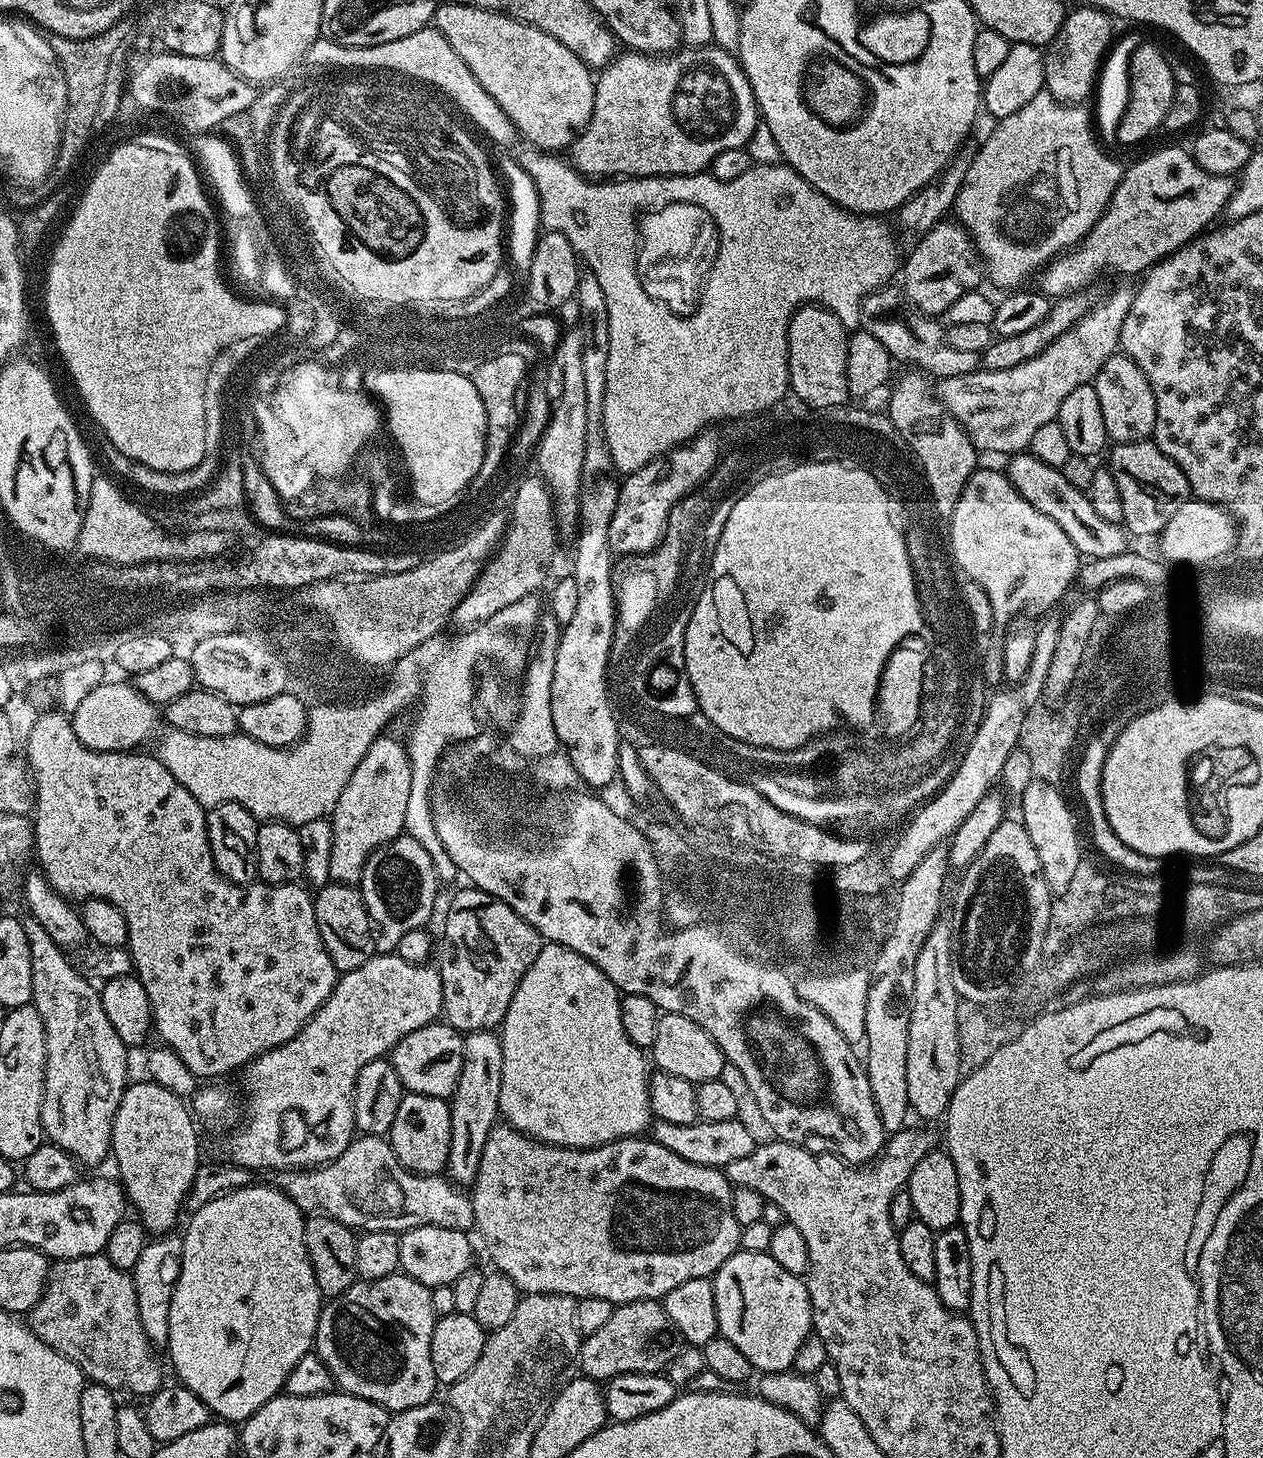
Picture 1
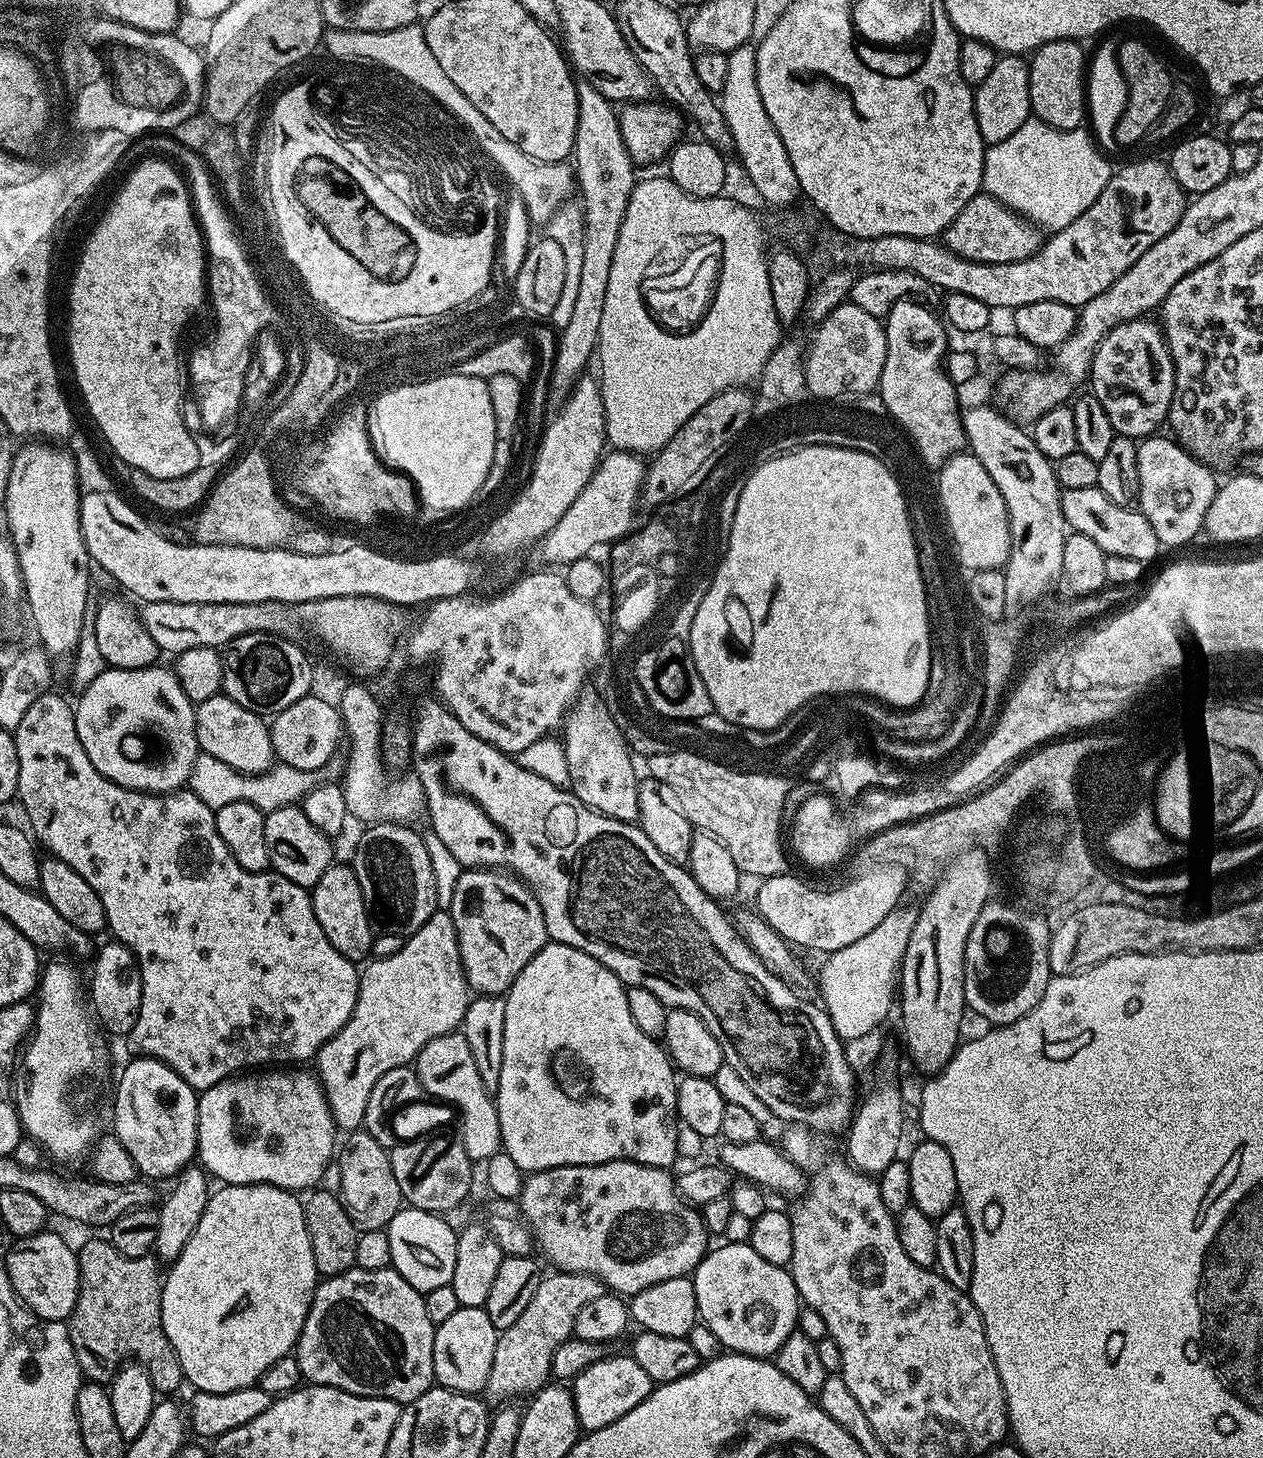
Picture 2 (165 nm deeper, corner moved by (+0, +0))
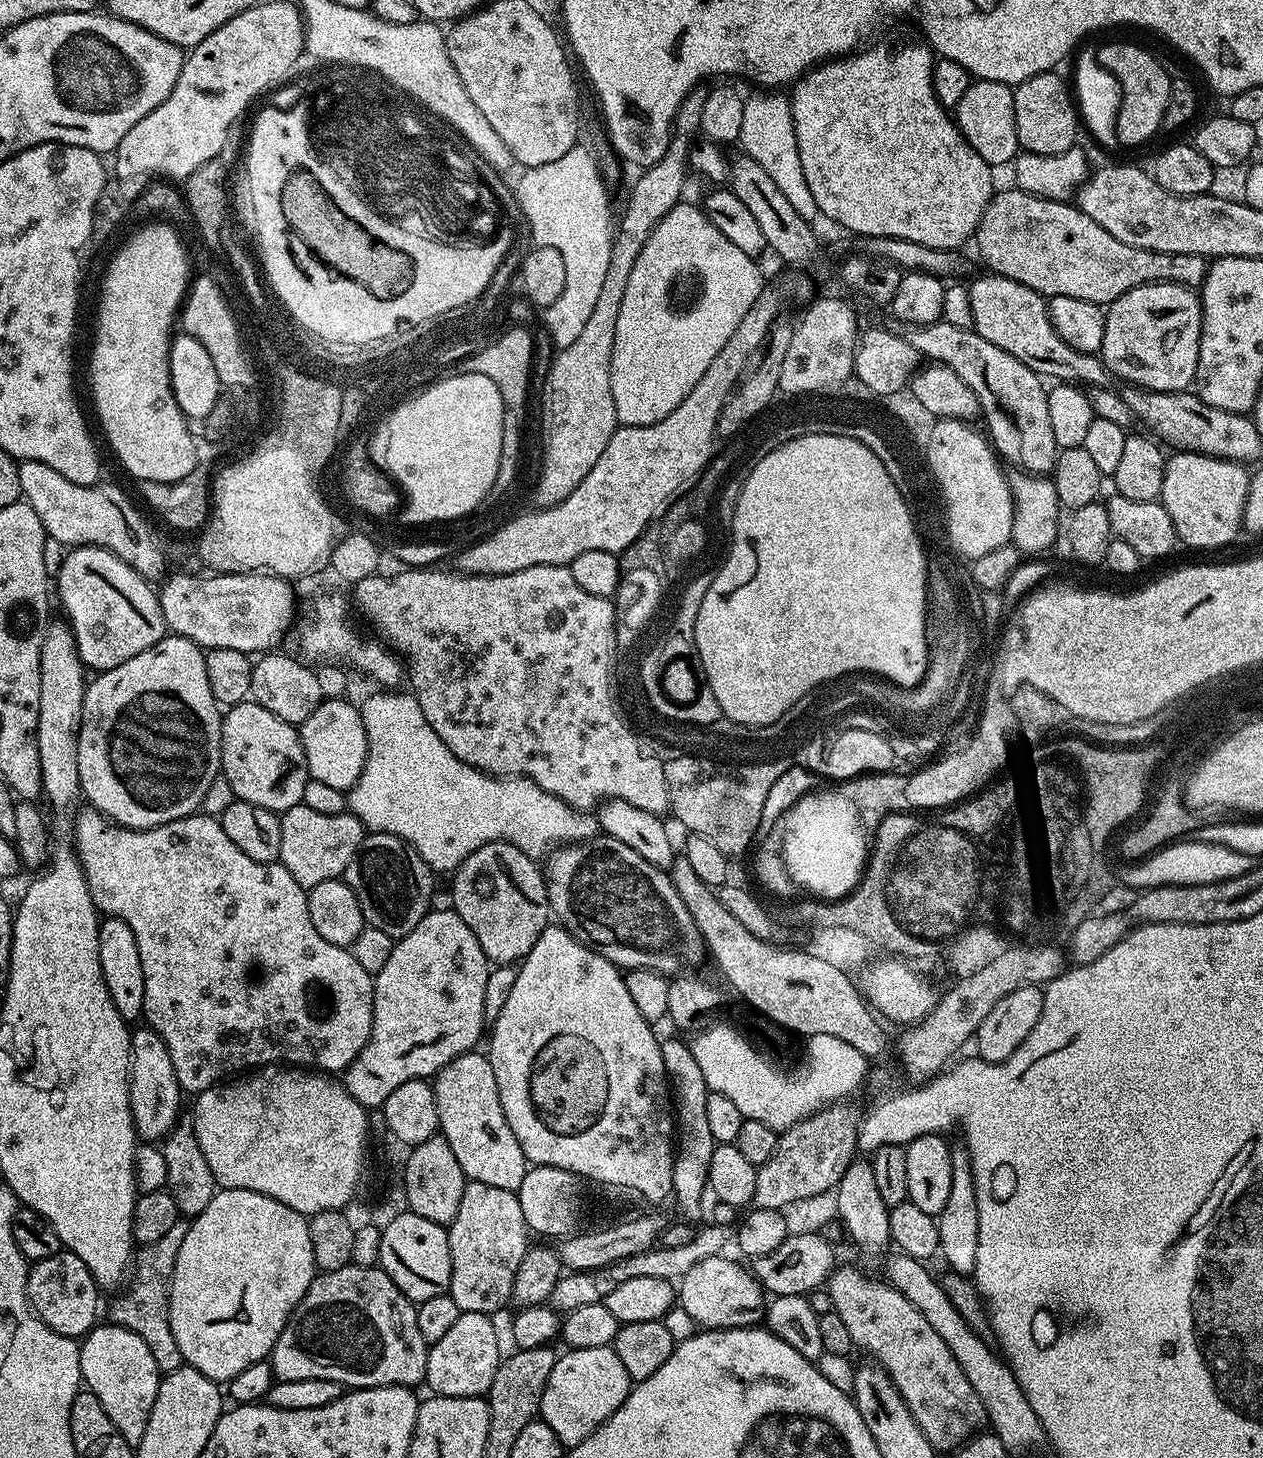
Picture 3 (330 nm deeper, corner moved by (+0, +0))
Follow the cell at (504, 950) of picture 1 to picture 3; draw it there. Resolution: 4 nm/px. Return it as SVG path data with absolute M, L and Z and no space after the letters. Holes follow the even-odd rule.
M495 840L489 844L483 844L478 850L474 850L474 854L470 854L460 863L460 867L456 869L452 880L452 904L451 911L458 914L458 918L462 918L462 922L466 922L466 926L470 926L474 938L478 938L478 946L482 946L482 954L486 954L486 958L493 965L501 964L515 965L530 954L530 950L534 946L534 942L538 942L538 938L542 934L542 930L548 927L550 923L550 909L548 906L548 886L546 883L545 873L542 871L541 865L537 861L532 860L522 850L518 850L518 846L508 844L504 840Z

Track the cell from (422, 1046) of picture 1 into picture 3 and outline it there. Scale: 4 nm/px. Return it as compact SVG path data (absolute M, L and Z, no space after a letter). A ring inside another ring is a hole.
M480 1050L463 1052L442 1066L431 1085L438 1102L440 1132L450 1142L450 1150L454 1150L454 1158L458 1158L465 1177L471 1182L486 1182L486 1186L517 1193L530 1165L522 1146L518 1146L518 1138L514 1138L514 1130L510 1130L510 1122L506 1122L498 1082L487 1055Z

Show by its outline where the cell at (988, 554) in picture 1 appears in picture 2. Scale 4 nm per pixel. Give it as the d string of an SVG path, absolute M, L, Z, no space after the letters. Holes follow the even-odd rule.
M961 454L945 468L943 477L945 507L952 519L960 544L964 568L978 570L1003 569L1011 550L1011 534L1006 514L1006 502L994 486L994 478L986 474L986 466L970 454Z

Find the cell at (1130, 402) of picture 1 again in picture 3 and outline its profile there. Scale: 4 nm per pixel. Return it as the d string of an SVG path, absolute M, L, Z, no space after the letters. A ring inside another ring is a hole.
M1143 284L1130 289L1107 305L1106 334L1102 334L1102 346L1098 353L1109 373L1124 384L1133 384L1151 392L1182 392L1196 379L1198 366L1198 342L1202 326L1202 310L1199 295L1184 284Z

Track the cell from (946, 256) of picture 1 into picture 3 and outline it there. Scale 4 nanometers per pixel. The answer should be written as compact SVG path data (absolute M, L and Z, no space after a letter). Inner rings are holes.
M1015 186L993 195L976 227L975 244L989 273L1030 286L1045 298L1082 298L1082 302L1101 306L1114 303L1132 288L1163 280L1199 289L1209 266L1209 261L1198 254L1166 254L1126 246L1075 203L1047 200Z

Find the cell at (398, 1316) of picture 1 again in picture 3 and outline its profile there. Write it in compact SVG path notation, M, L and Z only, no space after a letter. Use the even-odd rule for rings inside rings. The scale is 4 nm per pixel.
M347 1264L342 1270L320 1272L306 1290L298 1306L290 1314L270 1357L272 1374L276 1380L302 1382L302 1378L330 1378L345 1389L402 1386L412 1388L425 1383L429 1344L418 1331L416 1304L394 1286L383 1268L363 1268Z

